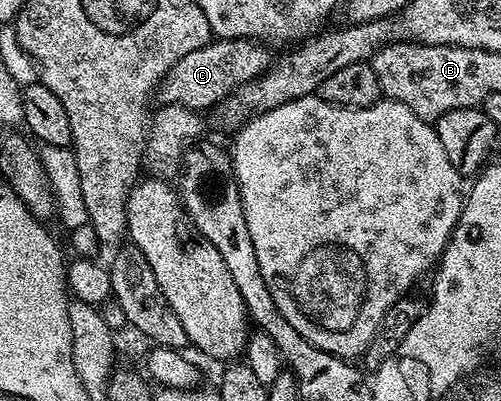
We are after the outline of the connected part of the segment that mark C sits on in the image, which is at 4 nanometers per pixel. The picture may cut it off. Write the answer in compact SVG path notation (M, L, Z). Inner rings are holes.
M217 38L203 48L187 52L183 60L175 63L161 80L155 98L162 106L182 106L198 112L208 111L221 102L244 82L257 78L271 65L271 57L264 45L248 38Z

